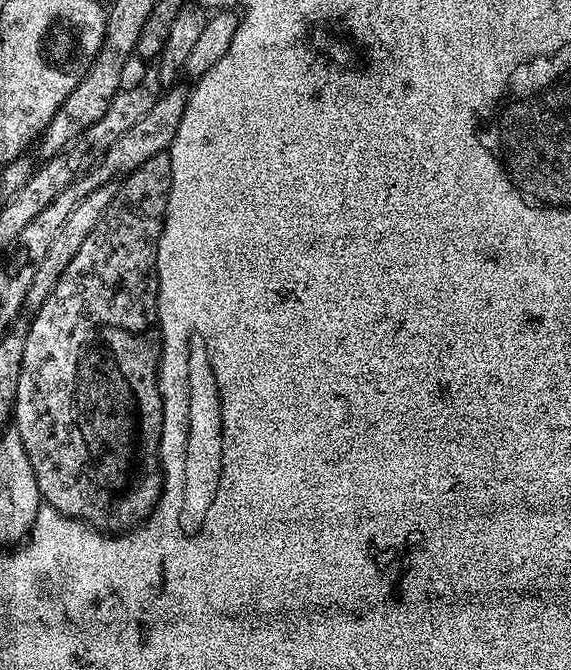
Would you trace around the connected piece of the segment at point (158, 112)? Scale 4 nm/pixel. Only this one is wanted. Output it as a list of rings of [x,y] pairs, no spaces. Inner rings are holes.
[[[175,86],[161,91],[158,102],[154,102],[153,108],[135,126],[130,126],[130,130],[126,130],[126,134],[122,134],[122,138],[118,138],[118,142],[114,142],[110,150],[106,150],[100,163],[94,165],[89,172],[82,174],[74,182],[70,182],[70,186],[66,186],[66,190],[62,190],[62,194],[58,194],[58,198],[54,198],[54,202],[50,202],[50,206],[46,206],[46,210],[42,210],[42,214],[38,214],[38,218],[34,218],[30,226],[26,226],[26,230],[22,230],[14,248],[20,252],[20,256],[24,256],[24,260],[28,260],[28,264],[32,264],[34,270],[38,270],[38,262],[46,258],[46,249],[50,246],[54,234],[58,234],[62,222],[66,222],[66,217],[72,213],[78,202],[82,202],[82,198],[86,198],[86,194],[98,190],[98,186],[113,183],[117,178],[123,178],[129,172],[138,170],[138,166],[154,158],[154,154],[162,154],[171,149],[174,134],[178,134],[178,125],[182,122],[182,114],[186,110],[188,101],[188,92],[181,88]],[[32,256],[36,256],[36,260],[32,260]]]

